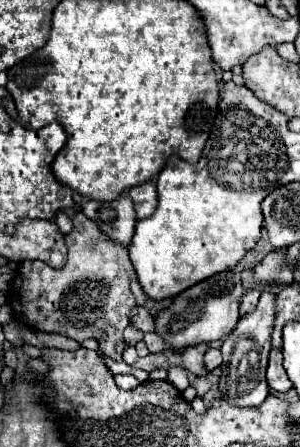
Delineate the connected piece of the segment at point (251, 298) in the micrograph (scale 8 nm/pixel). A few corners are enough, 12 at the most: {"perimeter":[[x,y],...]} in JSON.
{"perimeter":[[261,291],[245,293],[241,301],[241,315],[255,309]]}

